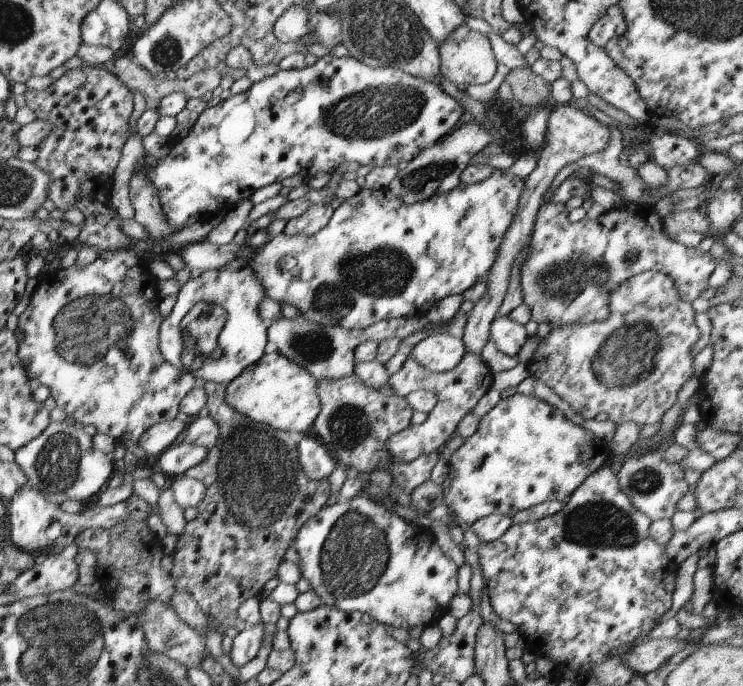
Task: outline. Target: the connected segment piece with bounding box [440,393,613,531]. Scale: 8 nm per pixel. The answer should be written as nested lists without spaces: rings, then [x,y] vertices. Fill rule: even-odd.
[[[515,393],[500,399],[499,403],[479,420],[475,433],[465,439],[451,455],[447,463],[449,474],[440,485],[443,492],[442,503],[455,515],[455,526],[464,531],[479,518],[492,513],[511,518],[517,512],[546,501],[565,502],[589,474],[609,464],[612,456],[609,443],[596,438],[589,430],[573,424],[561,411],[533,395]]]

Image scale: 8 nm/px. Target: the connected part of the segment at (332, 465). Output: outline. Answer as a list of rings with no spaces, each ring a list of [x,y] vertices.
[[[299,436],[296,445],[298,464],[307,479],[314,482],[318,479],[327,479],[338,465],[335,463],[325,446],[311,436]]]

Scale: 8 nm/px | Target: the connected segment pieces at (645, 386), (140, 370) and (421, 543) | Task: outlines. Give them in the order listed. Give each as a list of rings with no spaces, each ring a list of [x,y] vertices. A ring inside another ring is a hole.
[[[644,271],[627,278],[622,284],[619,284],[614,290],[611,290],[608,295],[609,306],[609,319],[604,321],[588,323],[583,325],[581,323],[570,323],[567,325],[560,325],[559,327],[553,327],[549,334],[545,338],[539,338],[539,345],[537,346],[536,353],[526,364],[526,370],[528,377],[532,377],[536,380],[540,380],[549,387],[561,400],[565,401],[569,407],[584,420],[595,419],[597,414],[605,414],[608,416],[609,421],[613,423],[633,422],[635,424],[641,424],[641,426],[655,425],[661,421],[661,417],[677,399],[677,392],[683,386],[684,382],[687,382],[693,376],[693,354],[691,354],[691,348],[695,342],[699,340],[700,333],[695,326],[694,311],[691,308],[689,302],[680,300],[679,294],[674,288],[674,282],[669,276],[662,274],[661,272]]]
[[[123,248],[113,251],[99,251],[98,258],[87,264],[87,266],[78,266],[73,264],[69,268],[52,269],[43,273],[38,279],[37,288],[29,296],[29,304],[23,313],[20,314],[17,329],[23,335],[23,338],[17,342],[16,358],[28,376],[28,382],[31,388],[45,386],[49,389],[49,395],[55,401],[56,407],[63,410],[68,420],[74,424],[89,425],[95,428],[96,433],[102,433],[109,436],[119,444],[125,441],[137,442],[140,435],[152,425],[162,421],[171,421],[176,418],[179,402],[193,388],[194,370],[177,370],[167,364],[161,357],[158,350],[158,329],[163,318],[158,312],[157,280],[150,272],[146,260],[139,259],[132,249]]]
[[[356,496],[349,501],[337,500],[337,502],[331,504],[331,506],[324,505],[299,528],[292,545],[299,557],[297,566],[300,571],[300,577],[307,580],[307,583],[310,584],[310,589],[319,596],[320,602],[323,605],[333,608],[334,610],[339,610],[340,612],[351,613],[358,611],[366,613],[371,619],[383,624],[388,629],[401,628],[409,630],[410,627],[414,626],[427,627],[436,625],[437,622],[448,613],[451,600],[457,593],[456,577],[458,567],[441,552],[433,536],[426,529],[422,529],[422,520],[419,519],[413,522],[405,521],[383,505],[367,497]]]

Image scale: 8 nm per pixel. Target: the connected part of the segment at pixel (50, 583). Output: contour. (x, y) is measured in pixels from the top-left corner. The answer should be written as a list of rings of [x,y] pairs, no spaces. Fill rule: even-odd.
[[[58,551],[41,562],[35,562],[31,569],[19,574],[6,590],[19,601],[31,596],[48,596],[55,592],[69,590],[77,581],[78,571],[74,560],[63,558]]]

